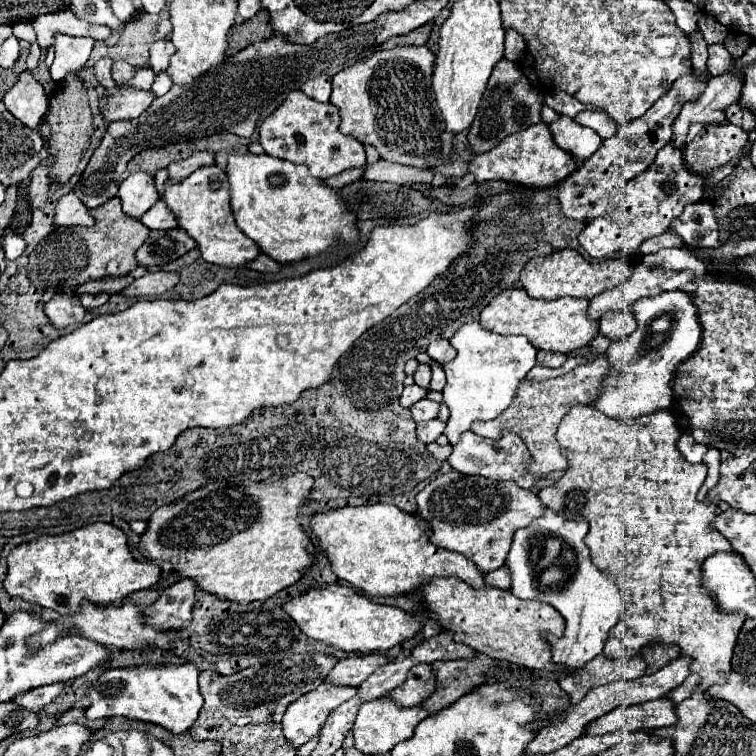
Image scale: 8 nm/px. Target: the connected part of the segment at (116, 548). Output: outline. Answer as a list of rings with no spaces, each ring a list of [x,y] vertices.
[[[93,523],[71,533],[63,535],[41,535],[29,543],[21,543],[7,557],[9,573],[5,577],[5,591],[9,595],[21,597],[29,603],[49,607],[59,615],[73,615],[79,611],[79,603],[91,601],[93,605],[111,605],[125,599],[129,593],[153,587],[161,575],[161,569],[149,561],[135,561],[127,549],[127,535],[109,525],[109,523]]]

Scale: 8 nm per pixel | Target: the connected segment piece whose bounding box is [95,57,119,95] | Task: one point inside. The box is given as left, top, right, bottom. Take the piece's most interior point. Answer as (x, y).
(103, 67)

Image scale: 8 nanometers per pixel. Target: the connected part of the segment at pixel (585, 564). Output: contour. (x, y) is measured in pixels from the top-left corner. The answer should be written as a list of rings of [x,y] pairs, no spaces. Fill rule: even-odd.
[[[545,509],[545,513],[537,517],[531,525],[517,529],[517,533],[513,535],[507,559],[505,559],[505,565],[511,573],[511,593],[517,595],[519,599],[547,601],[565,619],[565,631],[561,639],[549,633],[543,635],[545,641],[549,641],[549,647],[553,653],[551,661],[563,667],[565,673],[581,669],[595,655],[603,653],[609,631],[619,621],[619,611],[622,611],[624,607],[622,603],[625,603],[617,587],[613,587],[609,575],[601,573],[591,563],[589,549],[583,543],[583,537],[587,535],[587,531],[589,531],[587,521],[571,521],[553,513],[553,509]],[[549,537],[561,543],[561,551],[553,567],[537,571],[531,563],[531,555],[533,555],[531,545],[539,545],[537,551],[541,559],[543,545],[549,543]]]

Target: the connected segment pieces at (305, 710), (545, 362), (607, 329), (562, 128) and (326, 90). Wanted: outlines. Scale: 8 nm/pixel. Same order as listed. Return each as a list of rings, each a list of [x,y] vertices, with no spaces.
[[[321,683],[317,689],[305,693],[289,705],[283,717],[283,733],[293,747],[301,747],[315,737],[325,725],[329,713],[343,701],[349,701],[357,693],[357,687]]]
[[[539,351],[539,353],[537,353],[537,363],[543,365],[543,367],[553,367],[553,369],[557,369],[557,367],[561,367],[565,361],[567,361],[567,355],[563,355],[563,353],[545,353],[545,351]]]
[[[607,313],[599,321],[599,335],[609,337],[613,341],[623,341],[637,329],[637,321],[633,321],[633,313]]]
[[[559,115],[553,123],[549,123],[549,129],[557,145],[567,153],[571,153],[573,157],[587,159],[603,143],[603,139],[593,129],[583,127],[565,115]]]
[[[317,75],[317,77],[311,77],[309,81],[305,81],[301,85],[301,91],[315,99],[315,101],[321,101],[321,103],[327,103],[329,101],[329,95],[331,95],[331,77],[329,75]]]

